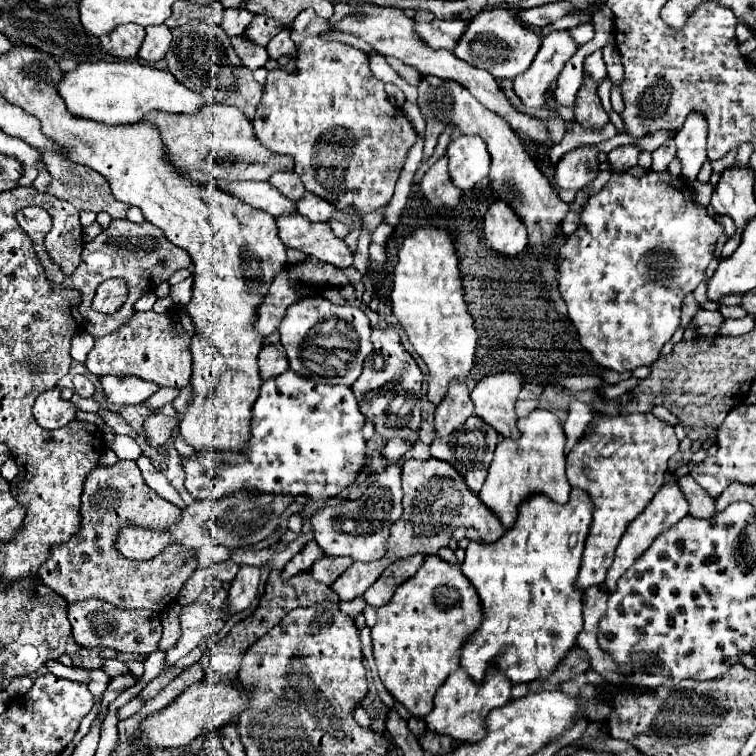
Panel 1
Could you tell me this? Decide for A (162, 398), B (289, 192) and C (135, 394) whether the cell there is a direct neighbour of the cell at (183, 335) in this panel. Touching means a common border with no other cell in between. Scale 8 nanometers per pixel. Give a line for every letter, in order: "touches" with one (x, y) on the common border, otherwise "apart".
A: touches (170, 387)
B: apart
C: touches (132, 376)

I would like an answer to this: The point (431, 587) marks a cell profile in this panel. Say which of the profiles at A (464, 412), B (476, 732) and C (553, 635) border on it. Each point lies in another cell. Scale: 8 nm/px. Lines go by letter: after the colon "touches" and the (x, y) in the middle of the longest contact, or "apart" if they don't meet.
A: apart
B: touches (436, 692)
C: touches (481, 613)

